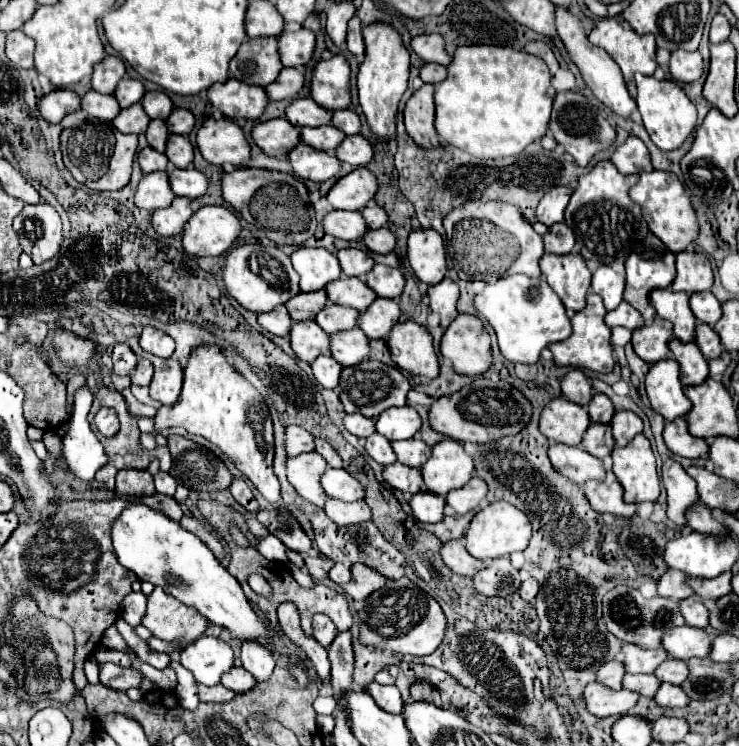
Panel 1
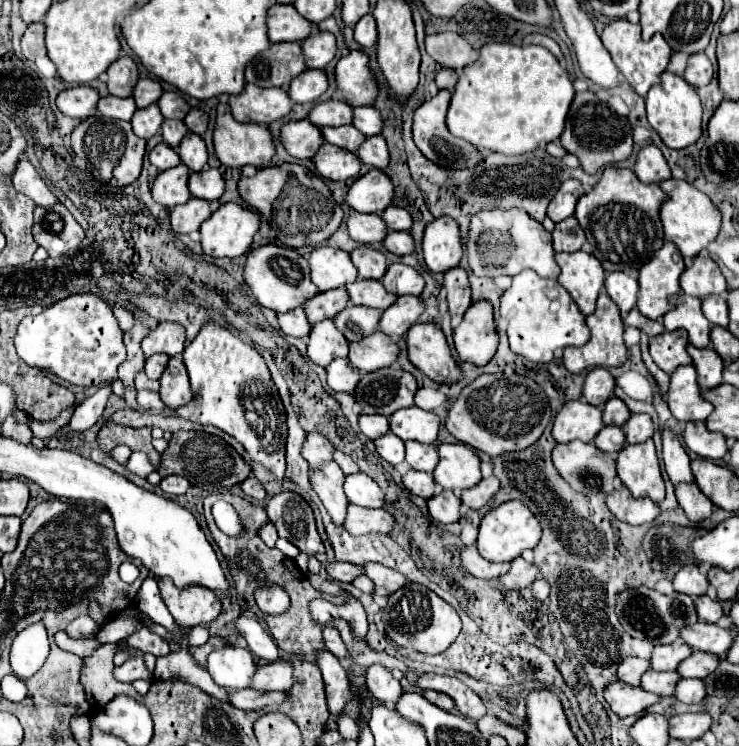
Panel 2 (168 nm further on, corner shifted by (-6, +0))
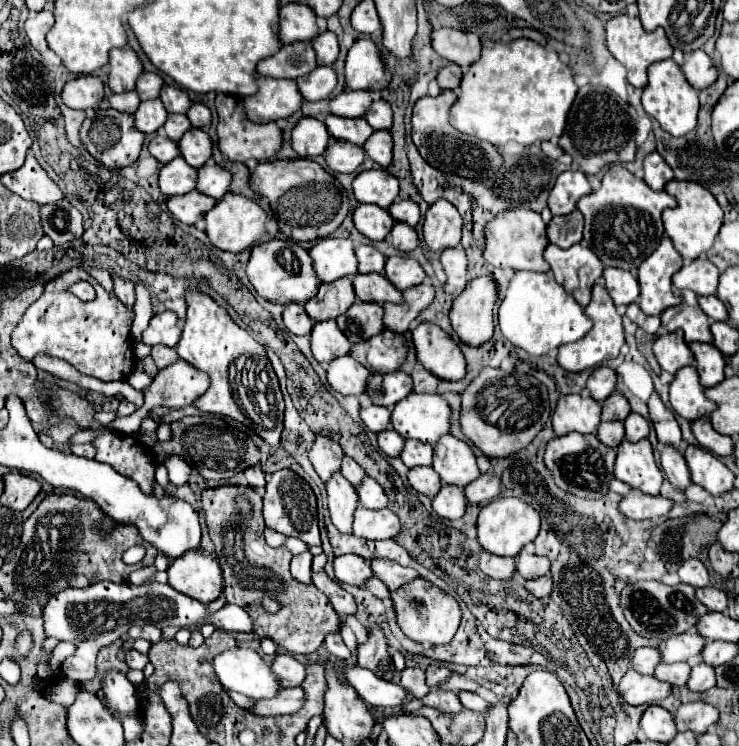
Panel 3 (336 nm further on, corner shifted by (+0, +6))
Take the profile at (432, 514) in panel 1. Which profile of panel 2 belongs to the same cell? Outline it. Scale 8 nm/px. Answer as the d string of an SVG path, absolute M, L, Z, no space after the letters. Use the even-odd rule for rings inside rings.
M440 491L428 499L428 513L438 523L454 523L460 519L460 499L452 491Z

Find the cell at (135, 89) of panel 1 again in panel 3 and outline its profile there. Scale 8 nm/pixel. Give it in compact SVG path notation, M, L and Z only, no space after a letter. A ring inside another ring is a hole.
M142 73L138 83L136 83L136 91L138 91L140 99L146 101L146 99L158 97L162 85L164 85L164 81L162 81L162 77L158 73Z

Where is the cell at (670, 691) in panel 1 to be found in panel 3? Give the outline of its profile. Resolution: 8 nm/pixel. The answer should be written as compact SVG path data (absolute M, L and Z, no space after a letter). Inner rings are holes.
M698 663L692 667L692 675L688 679L688 687L692 691L708 691L716 685L716 675L714 675L714 665L708 663Z

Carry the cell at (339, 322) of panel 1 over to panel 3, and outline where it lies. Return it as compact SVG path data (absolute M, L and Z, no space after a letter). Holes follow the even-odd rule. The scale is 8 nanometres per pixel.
M356 301L344 315L336 319L336 323L352 343L362 343L362 339L368 339L384 329L382 315L382 305Z

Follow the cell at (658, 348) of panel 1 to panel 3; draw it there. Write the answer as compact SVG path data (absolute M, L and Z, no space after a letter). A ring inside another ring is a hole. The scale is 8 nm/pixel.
M680 329L658 337L654 343L654 355L656 355L660 367L670 375L676 375L678 369L694 363L694 355L692 355L688 343L684 341L684 335Z

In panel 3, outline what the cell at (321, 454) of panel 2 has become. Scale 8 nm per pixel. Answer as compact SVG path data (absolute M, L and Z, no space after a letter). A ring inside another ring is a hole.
M318 435L316 441L314 441L314 447L310 449L310 455L308 457L310 457L316 473L322 477L322 481L328 481L334 473L340 471L344 451L330 437Z

